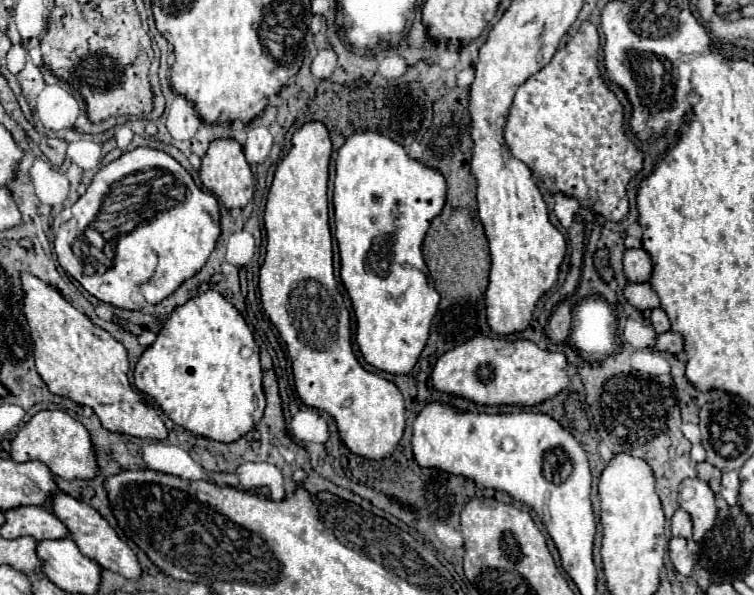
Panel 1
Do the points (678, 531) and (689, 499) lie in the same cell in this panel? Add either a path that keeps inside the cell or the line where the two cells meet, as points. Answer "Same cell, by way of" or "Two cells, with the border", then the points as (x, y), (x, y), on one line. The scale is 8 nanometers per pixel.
Two cells, with the border (679, 507), (685, 509), (685, 511), (687, 511), (687, 513), (689, 513), (689, 515), (691, 516), (692, 537)

